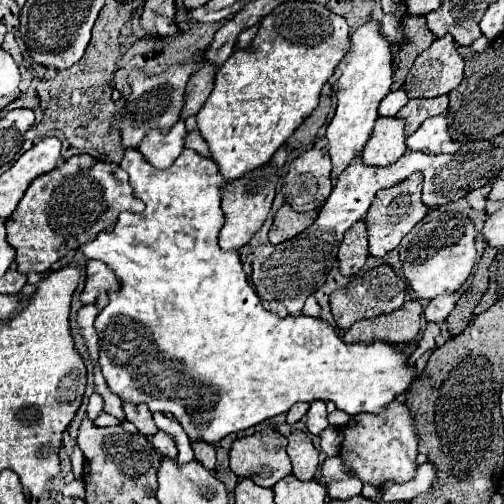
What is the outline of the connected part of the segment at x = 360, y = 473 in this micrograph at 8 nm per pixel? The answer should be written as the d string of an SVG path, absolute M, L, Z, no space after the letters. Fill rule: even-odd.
M401 399L391 401L385 411L381 413L357 413L353 415L345 427L339 429L343 433L343 443L341 443L341 451L339 457L343 461L343 465L347 467L347 471L353 477L359 477L363 483L369 483L377 489L385 487L389 481L393 483L405 483L409 479L415 477L417 473L417 429L413 425L413 415L407 409L407 405Z

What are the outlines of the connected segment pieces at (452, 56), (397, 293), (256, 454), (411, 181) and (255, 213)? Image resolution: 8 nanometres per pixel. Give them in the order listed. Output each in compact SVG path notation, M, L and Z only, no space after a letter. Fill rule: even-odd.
M445 35L435 39L429 49L425 49L407 73L403 89L409 99L415 97L439 97L453 91L463 79L465 61L457 53L455 39Z
M379 265L375 267L373 277L371 275L361 275L353 279L347 287L341 287L331 293L331 313L335 317L335 323L339 329L349 329L355 321L361 319L371 319L377 315L387 315L397 311L403 301L405 301L405 279L397 277L391 265Z
M263 429L255 435L237 439L231 447L231 453L229 453L231 471L237 477L253 479L261 487L273 487L277 481L281 481L283 477L287 477L291 473L291 459L287 455L285 447L287 447L287 439L275 429Z
M417 171L413 175L409 175L405 181L389 187L389 189L381 189L377 191L365 223L367 223L367 235L369 235L369 251L375 257L383 257L385 253L389 253L391 249L395 249L401 239L419 223L423 221L423 217L431 211L423 201L421 201L421 189L423 189L423 175Z
M283 145L281 151L269 163L265 163L265 167L259 167L257 171L251 171L249 175L243 175L241 179L229 181L225 185L223 201L221 201L223 213L225 213L225 225L223 225L221 235L219 235L219 245L223 249L239 249L239 247L247 245L247 241L265 223L265 219L271 211L271 203L273 203L273 197L275 197L275 185L279 181L283 161L287 161L287 153L289 153L289 147Z

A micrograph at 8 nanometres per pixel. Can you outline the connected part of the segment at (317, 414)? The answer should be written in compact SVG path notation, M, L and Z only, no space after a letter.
M313 401L311 407L309 407L309 411L307 411L307 429L313 435L319 435L327 427L329 427L329 423L327 423L325 401Z

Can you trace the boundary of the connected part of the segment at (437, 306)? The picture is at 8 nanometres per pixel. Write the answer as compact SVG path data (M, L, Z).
M453 293L453 295L439 295L437 299L431 299L429 305L425 307L425 321L427 323L443 323L447 319L447 315L451 313L451 309L455 307L459 299L459 293Z

